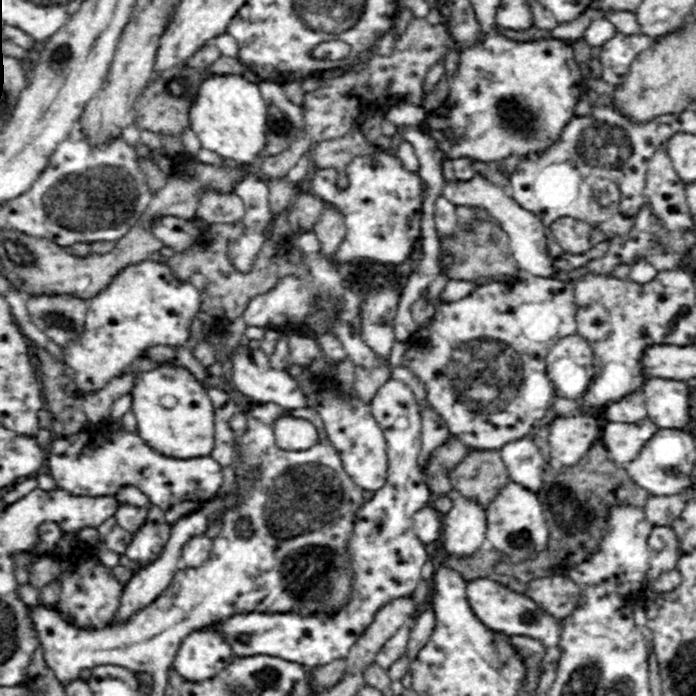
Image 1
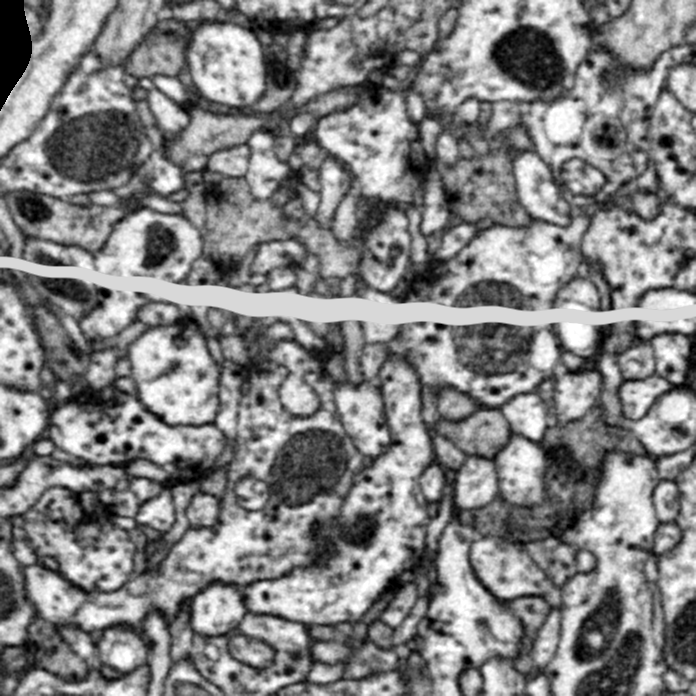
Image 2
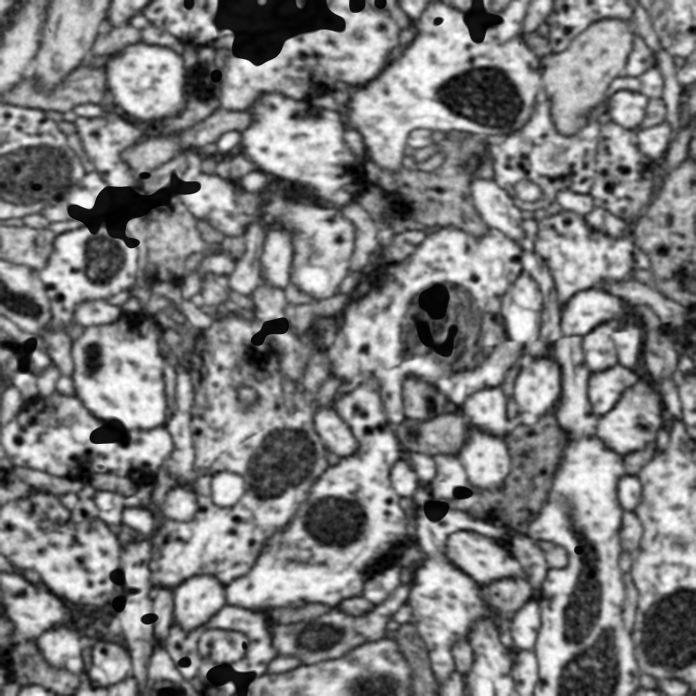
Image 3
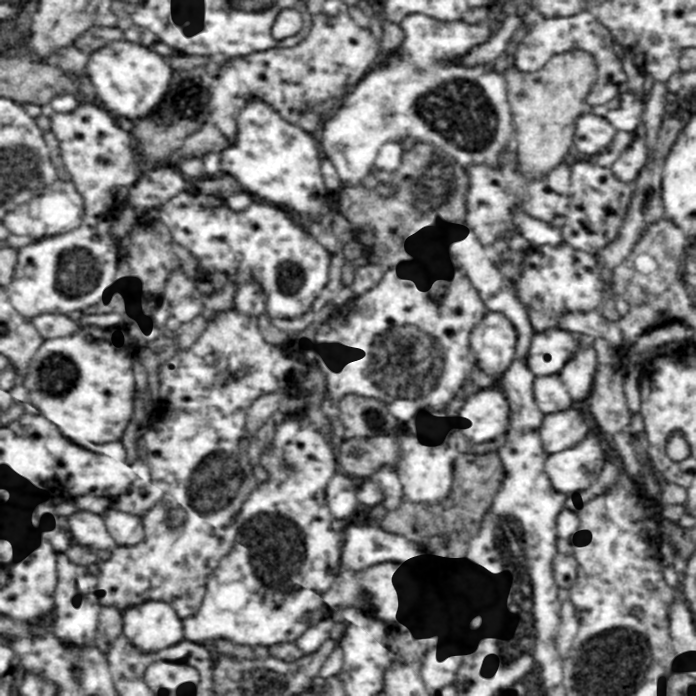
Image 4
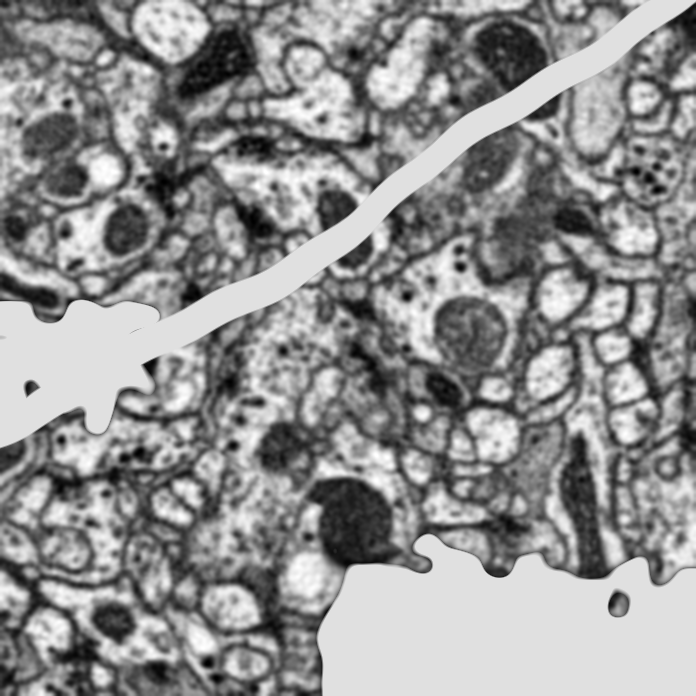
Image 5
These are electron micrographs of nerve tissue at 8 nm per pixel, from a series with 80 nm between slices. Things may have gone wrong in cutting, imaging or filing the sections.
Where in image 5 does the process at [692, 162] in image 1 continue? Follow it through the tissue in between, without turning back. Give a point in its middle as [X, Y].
[645, 95]

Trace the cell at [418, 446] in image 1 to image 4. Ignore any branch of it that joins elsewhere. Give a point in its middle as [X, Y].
[281, 556]

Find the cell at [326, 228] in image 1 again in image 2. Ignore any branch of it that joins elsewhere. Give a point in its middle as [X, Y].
[336, 179]

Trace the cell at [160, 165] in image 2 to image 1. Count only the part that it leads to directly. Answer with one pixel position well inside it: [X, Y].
[175, 233]

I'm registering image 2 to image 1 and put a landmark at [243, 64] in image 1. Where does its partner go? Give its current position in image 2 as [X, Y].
[249, 17]

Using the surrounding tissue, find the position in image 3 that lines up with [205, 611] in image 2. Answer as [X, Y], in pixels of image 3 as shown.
[181, 612]

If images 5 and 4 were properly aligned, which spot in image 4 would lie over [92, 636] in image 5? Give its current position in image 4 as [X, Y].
[21, 663]

